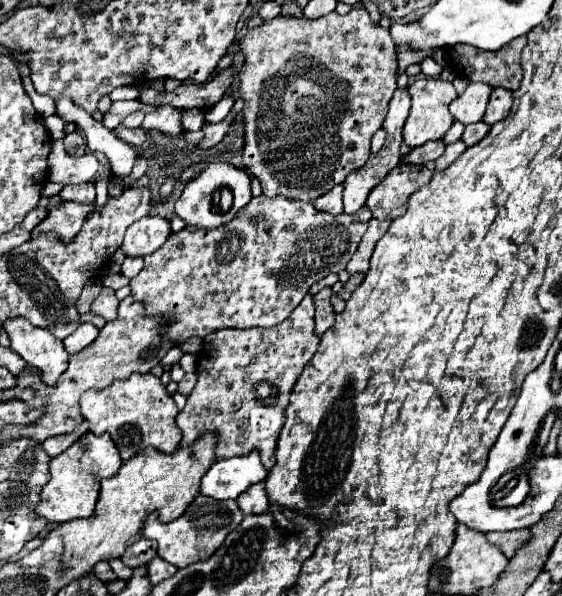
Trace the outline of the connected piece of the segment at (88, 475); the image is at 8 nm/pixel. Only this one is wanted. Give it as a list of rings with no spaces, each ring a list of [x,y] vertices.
[[[82,435],[78,443],[68,447],[64,453],[54,457],[50,461],[50,481],[44,485],[40,493],[40,503],[36,507],[38,515],[46,517],[54,523],[66,523],[78,517],[90,517],[94,515],[94,507],[98,501],[100,481],[104,477],[114,477],[122,465],[122,457],[118,455],[118,449],[110,435]]]

